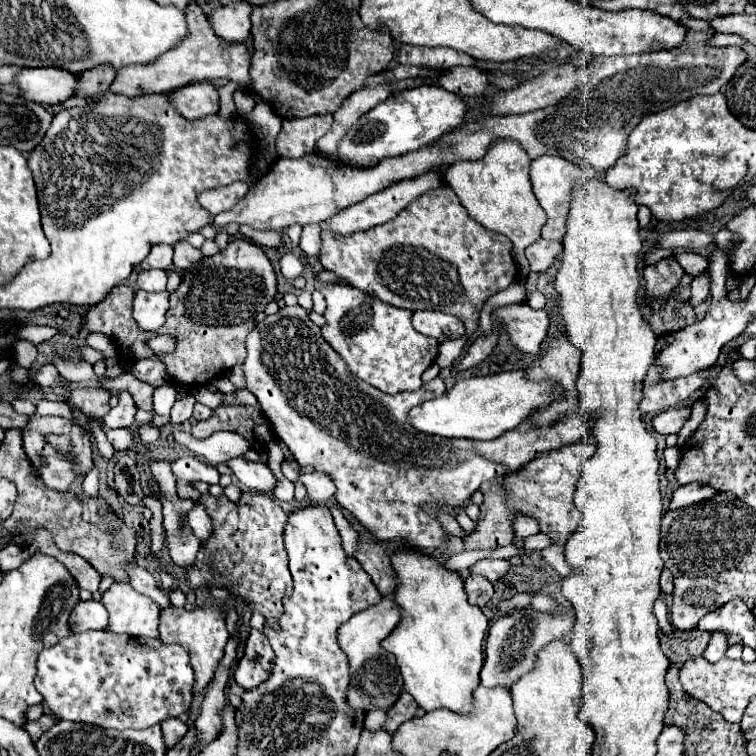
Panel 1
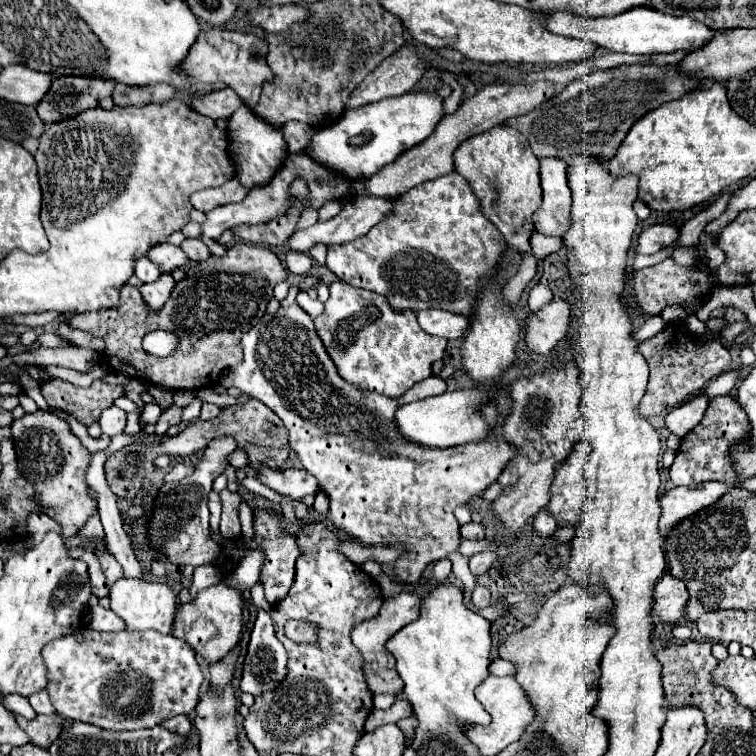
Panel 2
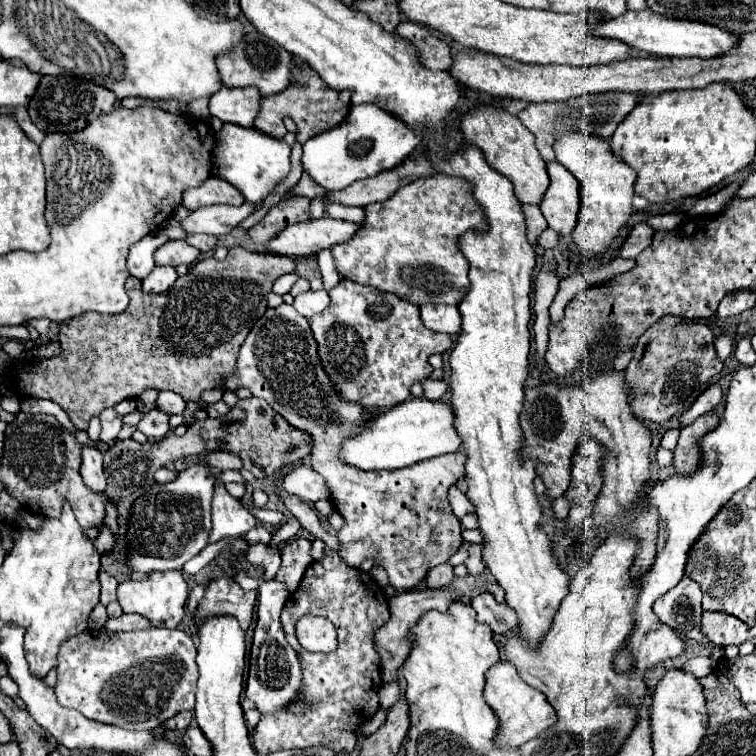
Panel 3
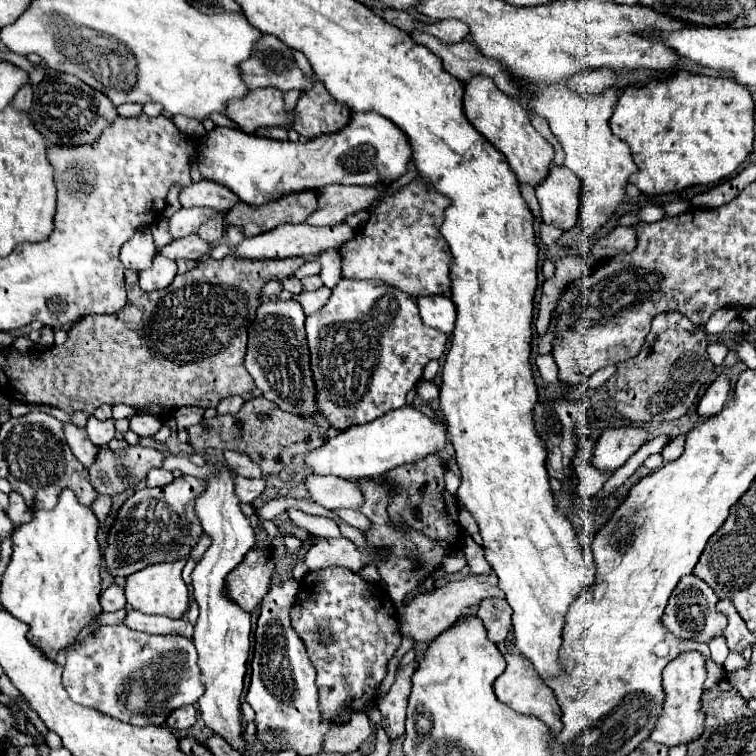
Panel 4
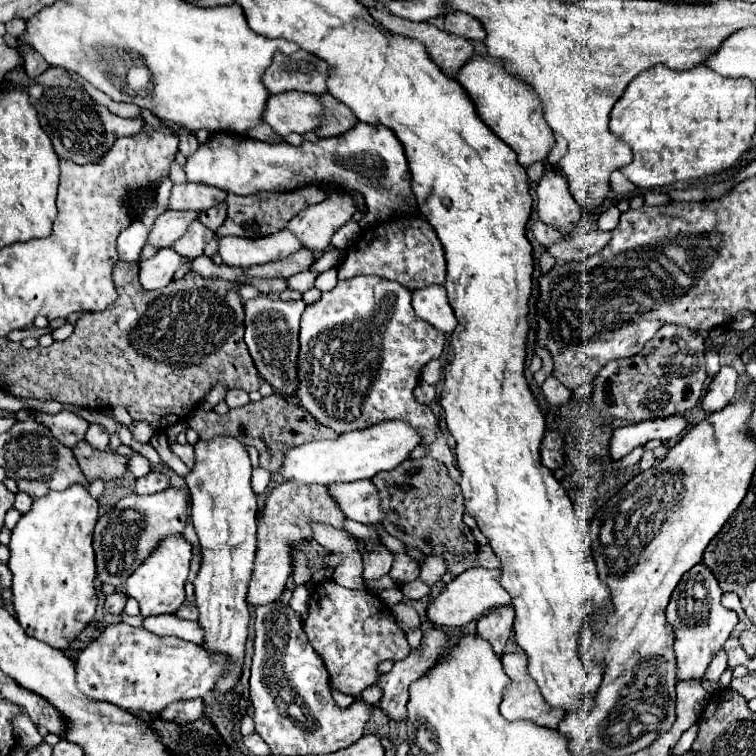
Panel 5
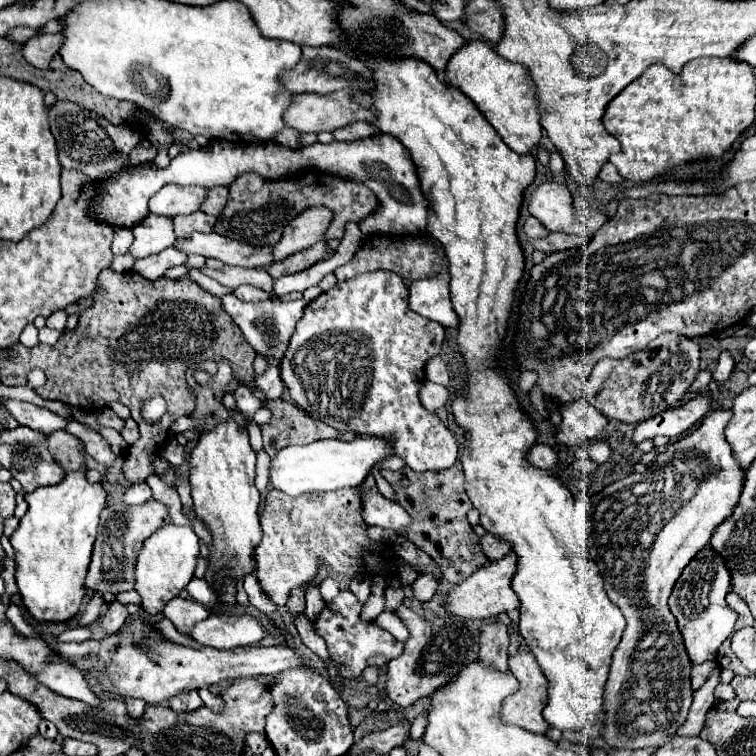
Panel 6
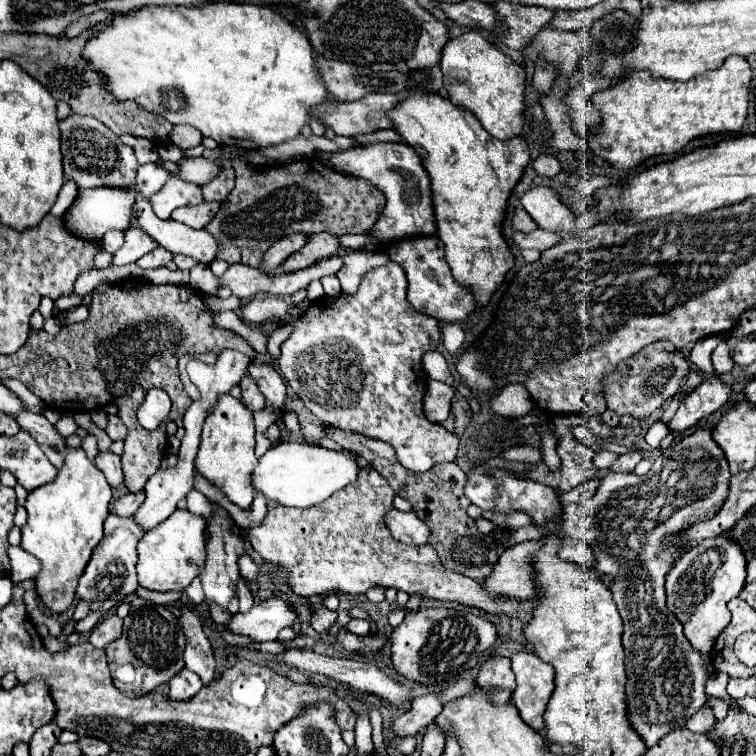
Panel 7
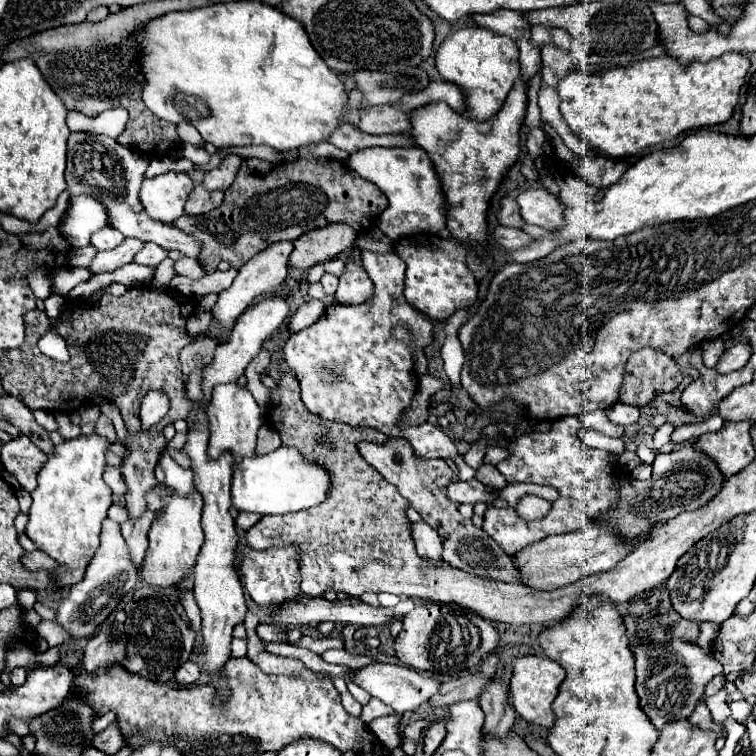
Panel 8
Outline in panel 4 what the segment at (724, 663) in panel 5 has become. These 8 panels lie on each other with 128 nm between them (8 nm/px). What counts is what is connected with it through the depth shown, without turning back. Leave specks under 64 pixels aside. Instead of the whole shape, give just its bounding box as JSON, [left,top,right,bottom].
[708,636,728,664]

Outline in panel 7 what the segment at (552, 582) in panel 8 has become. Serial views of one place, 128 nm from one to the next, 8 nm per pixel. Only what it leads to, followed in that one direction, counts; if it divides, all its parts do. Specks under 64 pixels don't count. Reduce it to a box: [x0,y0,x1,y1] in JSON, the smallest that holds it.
[482,536,594,600]

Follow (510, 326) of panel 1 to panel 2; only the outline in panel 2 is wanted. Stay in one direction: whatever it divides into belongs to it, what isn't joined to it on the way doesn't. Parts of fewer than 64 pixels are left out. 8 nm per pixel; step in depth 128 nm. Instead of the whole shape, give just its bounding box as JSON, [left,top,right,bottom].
[526,300,570,354]

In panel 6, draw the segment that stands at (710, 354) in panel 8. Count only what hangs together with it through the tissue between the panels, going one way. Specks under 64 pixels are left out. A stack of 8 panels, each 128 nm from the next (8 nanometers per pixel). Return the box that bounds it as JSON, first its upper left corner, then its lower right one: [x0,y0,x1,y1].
[712,352,734,386]

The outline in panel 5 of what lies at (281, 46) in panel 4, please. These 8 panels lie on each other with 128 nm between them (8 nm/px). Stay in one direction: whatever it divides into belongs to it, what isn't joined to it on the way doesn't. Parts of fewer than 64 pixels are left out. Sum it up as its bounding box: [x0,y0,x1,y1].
[262,50,328,94]

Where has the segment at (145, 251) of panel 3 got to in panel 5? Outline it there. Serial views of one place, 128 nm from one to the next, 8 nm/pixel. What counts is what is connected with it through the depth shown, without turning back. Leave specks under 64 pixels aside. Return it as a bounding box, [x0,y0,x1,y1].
[118,218,154,262]

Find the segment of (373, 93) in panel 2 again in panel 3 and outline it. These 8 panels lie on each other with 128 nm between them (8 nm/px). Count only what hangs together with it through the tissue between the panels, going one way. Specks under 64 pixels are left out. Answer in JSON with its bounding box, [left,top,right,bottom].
[396,22,452,70]

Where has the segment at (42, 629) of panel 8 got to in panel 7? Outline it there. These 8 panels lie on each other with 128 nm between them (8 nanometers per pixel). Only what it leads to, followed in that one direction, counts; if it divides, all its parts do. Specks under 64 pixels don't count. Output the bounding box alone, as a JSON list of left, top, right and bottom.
[75,613,99,633]

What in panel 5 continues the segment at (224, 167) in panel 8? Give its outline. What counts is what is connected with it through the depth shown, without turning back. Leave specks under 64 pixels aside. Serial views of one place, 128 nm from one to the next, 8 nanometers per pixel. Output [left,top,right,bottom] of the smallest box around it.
[198,202,226,232]

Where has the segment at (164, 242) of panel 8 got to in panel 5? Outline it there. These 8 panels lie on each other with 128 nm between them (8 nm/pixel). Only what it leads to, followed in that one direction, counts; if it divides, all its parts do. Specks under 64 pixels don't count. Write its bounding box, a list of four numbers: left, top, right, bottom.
[34,88,302,266]

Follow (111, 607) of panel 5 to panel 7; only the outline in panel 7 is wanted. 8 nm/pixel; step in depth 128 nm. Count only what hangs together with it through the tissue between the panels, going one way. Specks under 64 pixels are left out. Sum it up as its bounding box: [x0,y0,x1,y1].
[90,614,122,648]

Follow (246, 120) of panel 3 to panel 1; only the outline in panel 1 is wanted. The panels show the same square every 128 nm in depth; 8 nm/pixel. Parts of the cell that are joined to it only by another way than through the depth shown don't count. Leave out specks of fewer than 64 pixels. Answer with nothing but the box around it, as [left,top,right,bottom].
[168,82,218,120]

